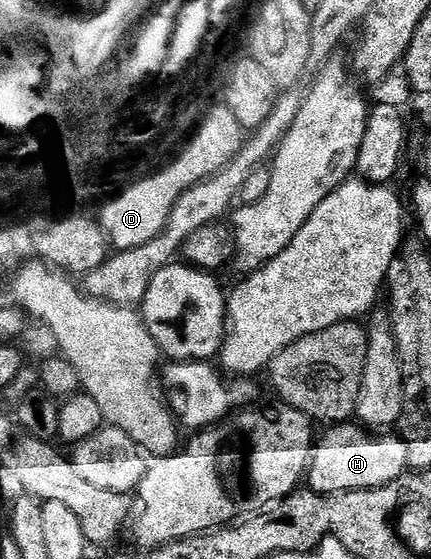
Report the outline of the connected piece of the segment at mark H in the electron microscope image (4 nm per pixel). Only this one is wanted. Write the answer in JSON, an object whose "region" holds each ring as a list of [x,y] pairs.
{"region":[[[332,425],[328,429],[331,431],[320,442],[318,439],[317,445],[312,449],[311,464],[307,468],[305,482],[313,492],[336,494],[350,490],[372,490],[395,482],[408,473],[407,446],[402,437],[391,432],[372,436],[362,425],[351,425]]]}

